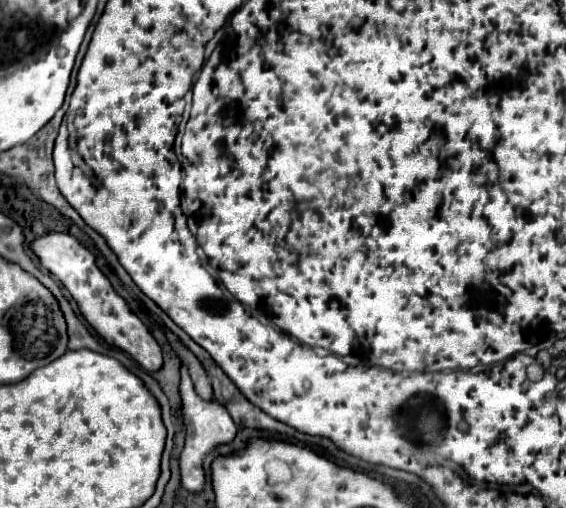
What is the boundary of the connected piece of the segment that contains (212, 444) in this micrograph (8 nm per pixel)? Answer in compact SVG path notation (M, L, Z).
M182 368L182 382L180 382L180 394L182 394L182 412L184 412L184 424L186 424L186 444L184 450L180 454L180 472L182 472L182 486L188 492L202 492L204 484L206 484L206 474L204 474L204 456L206 452L212 452L214 448L218 448L220 444L228 444L234 440L236 436L236 424L232 422L232 418L228 416L228 412L224 410L224 406L220 406L216 400L202 400L196 392L194 392L194 384L186 372L186 368Z

